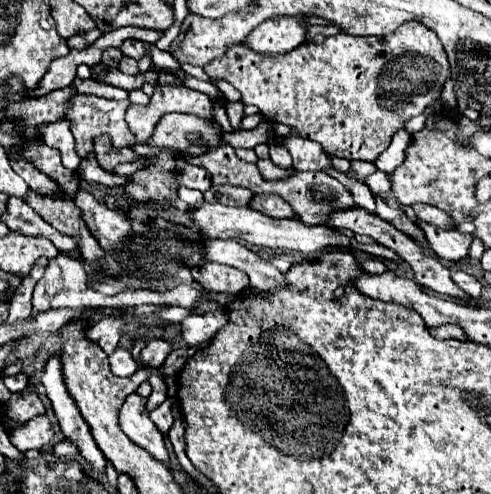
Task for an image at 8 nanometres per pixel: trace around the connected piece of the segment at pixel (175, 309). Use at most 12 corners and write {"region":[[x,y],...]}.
{"region":[[164,306],[158,318],[182,322],[192,310],[182,306]]}

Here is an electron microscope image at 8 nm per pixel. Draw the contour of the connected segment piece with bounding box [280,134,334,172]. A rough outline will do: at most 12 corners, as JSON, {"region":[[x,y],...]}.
{"region":[[280,136],[294,158],[294,170],[334,168],[330,154],[300,138]]}

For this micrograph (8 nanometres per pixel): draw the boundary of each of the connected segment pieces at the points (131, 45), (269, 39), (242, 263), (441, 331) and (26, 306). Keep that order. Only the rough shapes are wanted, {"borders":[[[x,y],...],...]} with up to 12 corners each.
{"borders":[[[126,40],[120,46],[124,56],[140,60],[144,44],[138,40]],[[298,16],[270,18],[242,44],[258,54],[280,56],[304,42]],[[236,240],[204,242],[210,262],[246,272],[250,288],[286,282],[268,260]],[[458,324],[432,326],[430,334],[436,338],[468,340]],[[48,262],[38,266],[16,288],[10,316],[4,324],[28,318],[34,286],[44,276]]]}

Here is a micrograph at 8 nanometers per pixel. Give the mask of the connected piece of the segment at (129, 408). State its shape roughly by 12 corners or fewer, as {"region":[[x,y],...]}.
{"region":[[126,396],[120,426],[154,460],[172,468],[146,398]]}

